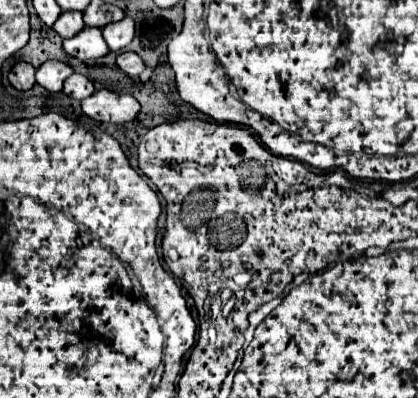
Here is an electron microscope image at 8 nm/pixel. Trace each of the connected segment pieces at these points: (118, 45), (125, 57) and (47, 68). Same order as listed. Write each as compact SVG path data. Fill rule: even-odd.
M124 16L122 22L114 22L112 26L104 26L104 40L112 52L124 50L132 38L134 38L134 20L130 16Z
M120 52L116 58L116 64L128 76L138 76L144 70L144 62L136 52Z
M50 60L50 62L44 62L44 66L36 70L36 82L38 82L40 86L44 86L48 92L60 92L64 80L66 80L72 72L74 72L74 70L72 70L66 62Z

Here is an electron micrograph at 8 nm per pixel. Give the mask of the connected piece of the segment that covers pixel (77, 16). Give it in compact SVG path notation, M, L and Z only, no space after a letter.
M66 10L60 14L60 18L54 22L52 26L62 38L72 38L76 36L82 28L84 28L84 22L82 22L82 12L78 10Z

